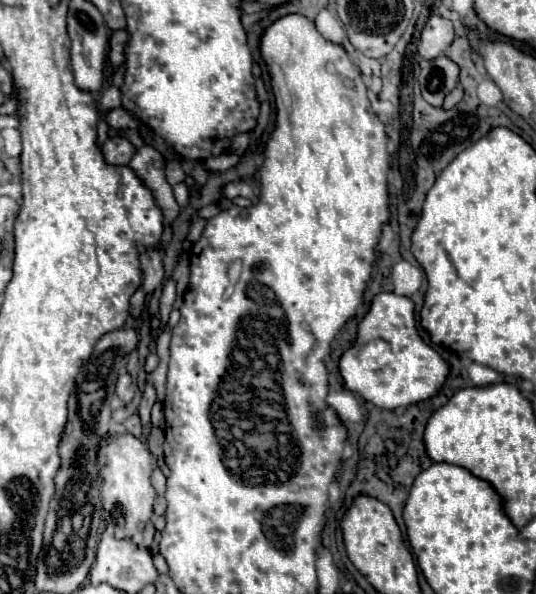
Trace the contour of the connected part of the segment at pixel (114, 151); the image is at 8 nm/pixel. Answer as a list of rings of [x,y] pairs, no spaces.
[[[111,135],[103,143],[101,149],[103,149],[105,161],[111,165],[127,165],[131,161],[131,157],[135,155],[135,147],[121,135]]]

